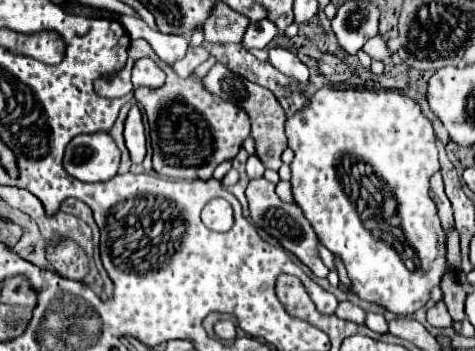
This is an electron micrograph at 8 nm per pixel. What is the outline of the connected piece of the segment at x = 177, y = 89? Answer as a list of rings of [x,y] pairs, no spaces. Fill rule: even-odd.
[[[143,39],[131,41],[129,57],[149,57],[167,73],[163,87],[137,89],[137,101],[143,105],[151,127],[153,169],[159,175],[175,179],[211,179],[219,163],[237,157],[241,143],[251,133],[249,115],[239,105],[225,101],[219,95],[211,95],[197,75],[179,77]]]

